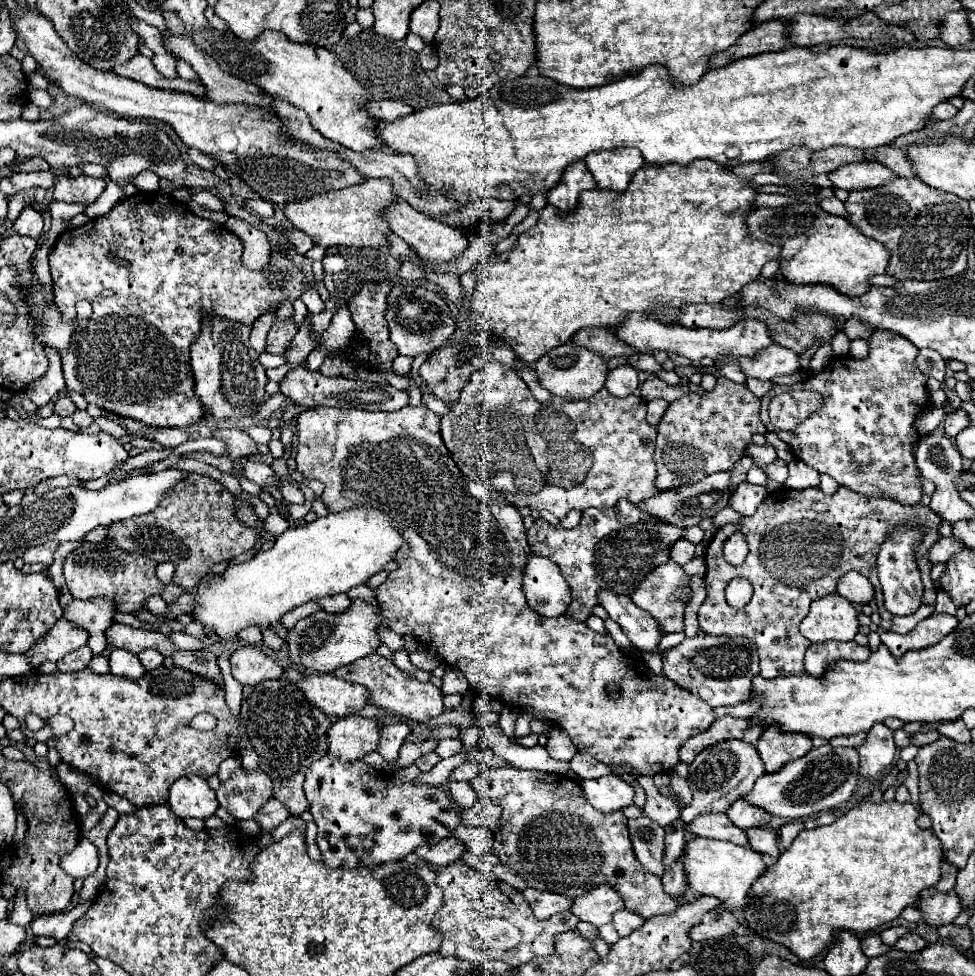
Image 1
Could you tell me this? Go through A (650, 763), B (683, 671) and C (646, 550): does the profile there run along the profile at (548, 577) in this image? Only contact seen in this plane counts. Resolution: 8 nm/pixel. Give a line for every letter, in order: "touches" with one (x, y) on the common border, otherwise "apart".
A: touches (534, 609)
B: apart
C: touches (561, 575)

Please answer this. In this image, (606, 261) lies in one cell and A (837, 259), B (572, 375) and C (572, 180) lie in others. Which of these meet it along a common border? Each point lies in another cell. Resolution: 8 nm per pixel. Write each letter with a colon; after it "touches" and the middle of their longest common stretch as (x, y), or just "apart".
A: touches (760, 239)
B: touches (550, 351)
C: touches (577, 204)

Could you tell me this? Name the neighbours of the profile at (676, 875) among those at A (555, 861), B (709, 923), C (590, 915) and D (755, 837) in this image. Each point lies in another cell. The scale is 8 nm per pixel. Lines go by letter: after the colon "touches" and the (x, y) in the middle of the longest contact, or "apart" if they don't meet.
A: touches (666, 891)
B: apart
C: apart
D: apart

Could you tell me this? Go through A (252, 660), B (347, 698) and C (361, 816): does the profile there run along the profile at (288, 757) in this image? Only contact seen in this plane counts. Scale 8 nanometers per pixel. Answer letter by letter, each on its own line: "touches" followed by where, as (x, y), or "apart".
A: touches (263, 680)
B: touches (310, 701)
C: touches (306, 778)

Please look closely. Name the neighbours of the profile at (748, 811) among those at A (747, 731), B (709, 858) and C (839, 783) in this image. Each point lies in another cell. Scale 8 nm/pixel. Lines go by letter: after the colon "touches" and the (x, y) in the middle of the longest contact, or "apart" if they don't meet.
A: apart
B: apart
C: touches (757, 806)

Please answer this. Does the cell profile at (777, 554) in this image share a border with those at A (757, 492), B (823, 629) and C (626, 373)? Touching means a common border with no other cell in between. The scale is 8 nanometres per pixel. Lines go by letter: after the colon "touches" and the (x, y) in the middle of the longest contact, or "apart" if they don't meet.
A: touches (756, 507)
B: touches (807, 613)
C: apart

